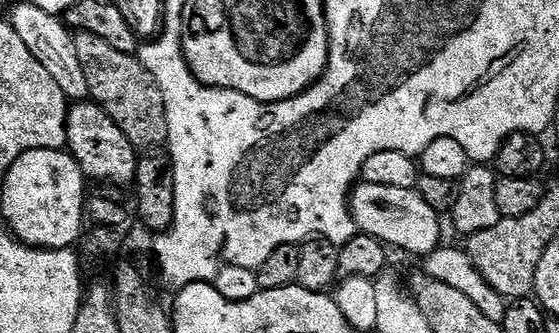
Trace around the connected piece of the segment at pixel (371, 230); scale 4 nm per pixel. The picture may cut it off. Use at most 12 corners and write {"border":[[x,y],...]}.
{"border":[[360,181],[356,227],[389,248],[427,257],[441,216],[419,190]]}

